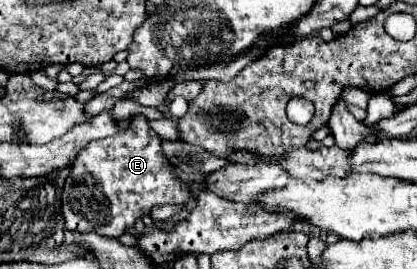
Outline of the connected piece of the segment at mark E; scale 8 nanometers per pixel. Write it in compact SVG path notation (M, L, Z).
M134 115L128 129L90 141L80 149L72 163L72 173L62 189L62 213L66 229L80 233L98 233L118 239L130 233L138 219L150 215L156 205L182 205L194 197L194 191L180 181L174 165L162 153L162 139L148 125L144 115Z

